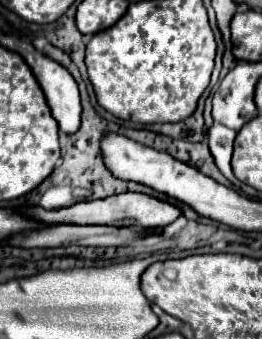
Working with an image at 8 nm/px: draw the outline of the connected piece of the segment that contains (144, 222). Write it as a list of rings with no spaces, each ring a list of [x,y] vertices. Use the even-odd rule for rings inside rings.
[[[123,193],[99,201],[81,201],[57,211],[45,211],[43,207],[21,207],[21,209],[23,213],[27,213],[27,217],[35,217],[35,221],[43,221],[45,225],[113,225],[113,227],[139,227],[139,229],[165,227],[181,215],[177,207],[143,193]]]

